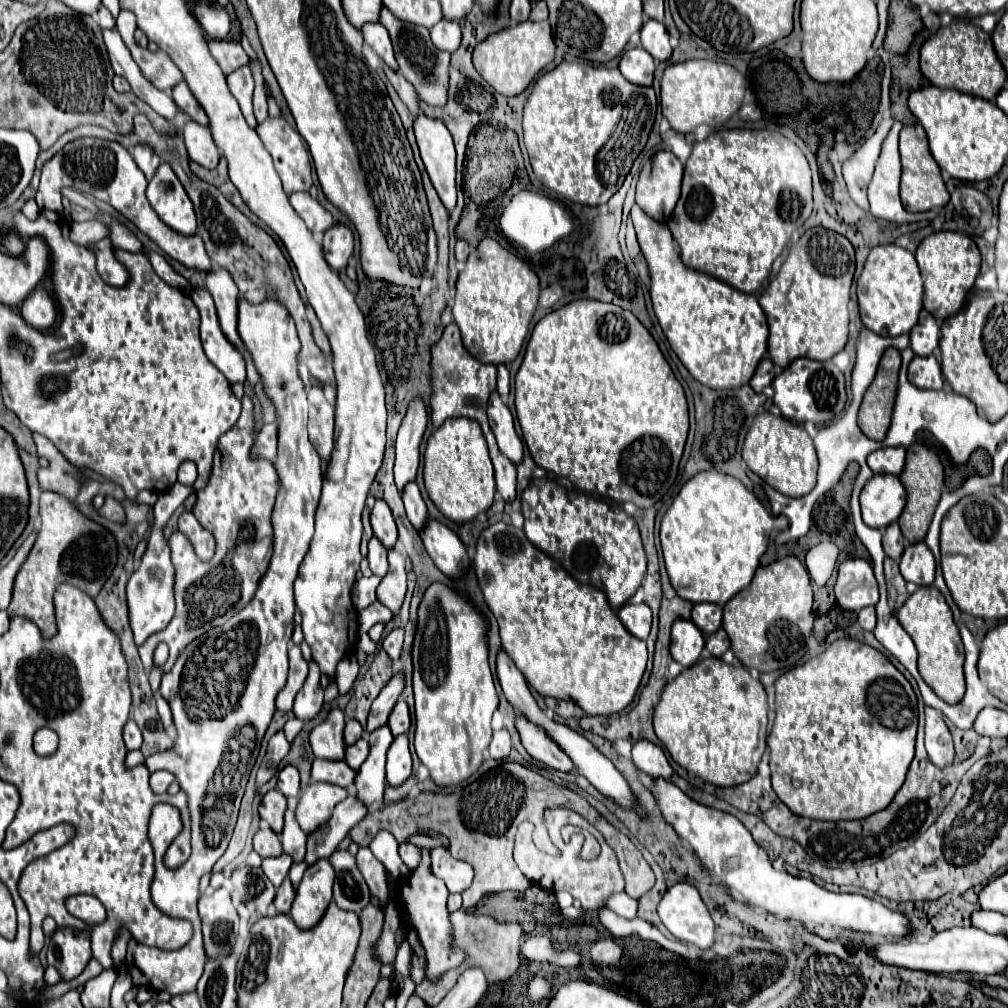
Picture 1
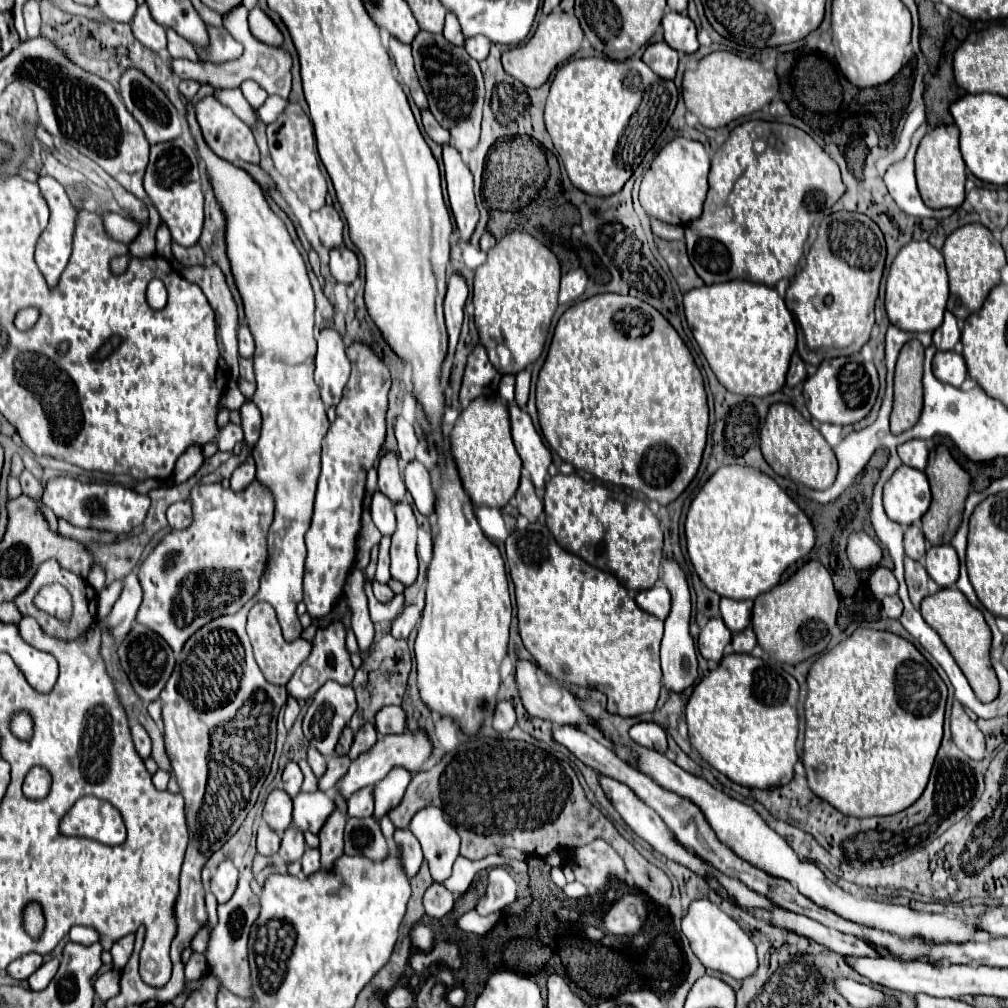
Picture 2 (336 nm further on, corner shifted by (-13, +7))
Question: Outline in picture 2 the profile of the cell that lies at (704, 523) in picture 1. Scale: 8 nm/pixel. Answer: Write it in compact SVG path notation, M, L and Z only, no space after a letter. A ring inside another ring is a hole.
M730 465L720 467L692 501L686 517L686 541L690 561L696 573L700 575L702 583L708 589L716 591L720 597L746 601L756 599L760 593L766 593L776 587L780 583L782 573L792 563L812 551L816 543L816 531L806 513L786 495L786 491L772 477L756 469Z

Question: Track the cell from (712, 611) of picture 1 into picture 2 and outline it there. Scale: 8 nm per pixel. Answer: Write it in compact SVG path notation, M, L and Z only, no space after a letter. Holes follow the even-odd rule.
M720 599L720 613L726 627L732 633L740 633L750 625L752 619L752 601L734 601L734 599Z

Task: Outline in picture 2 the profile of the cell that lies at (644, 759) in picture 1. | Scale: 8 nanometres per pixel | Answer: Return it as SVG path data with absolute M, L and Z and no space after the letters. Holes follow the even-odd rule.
M636 723L630 729L630 739L636 741L638 745L644 745L648 749L656 749L658 753L666 753L668 743L666 743L666 733L660 725L656 723Z

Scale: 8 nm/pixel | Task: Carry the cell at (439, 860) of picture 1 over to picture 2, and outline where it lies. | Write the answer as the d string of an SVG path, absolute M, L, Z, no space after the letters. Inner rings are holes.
M436 807L420 809L410 821L410 831L422 845L432 879L436 883L444 883L450 877L452 865L458 857L458 833L452 829L452 825L446 823L442 811Z

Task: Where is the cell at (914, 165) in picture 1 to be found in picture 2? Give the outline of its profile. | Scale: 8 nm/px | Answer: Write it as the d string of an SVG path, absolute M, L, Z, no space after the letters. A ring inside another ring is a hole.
M940 125L936 129L930 129L920 141L920 147L916 153L916 179L918 179L918 189L924 203L932 209L958 207L964 201L966 163L960 155L958 137L960 137L960 131L956 125Z

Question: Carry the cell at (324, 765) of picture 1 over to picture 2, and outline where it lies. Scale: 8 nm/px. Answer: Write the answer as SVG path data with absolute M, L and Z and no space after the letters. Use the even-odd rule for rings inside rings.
M308 749L308 765L312 767L312 771L314 771L314 775L316 777L320 777L322 773L324 773L324 769L326 769L326 759L316 751L316 749Z

